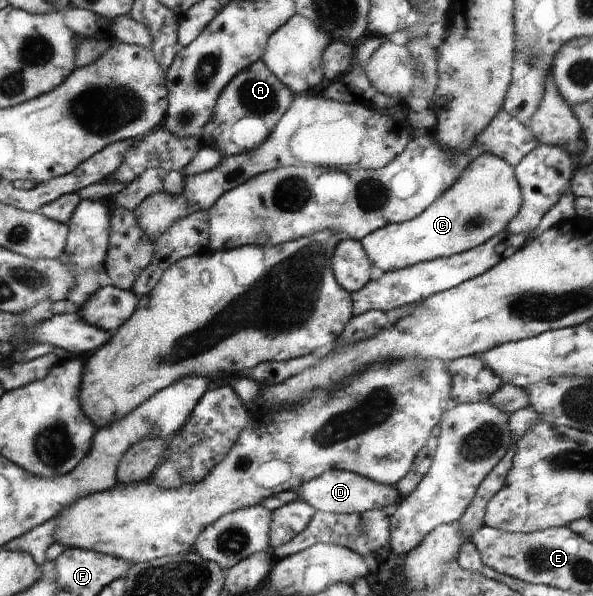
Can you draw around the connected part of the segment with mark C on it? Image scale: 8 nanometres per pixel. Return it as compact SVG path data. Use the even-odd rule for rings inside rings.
M490 152L475 153L468 168L460 174L459 180L448 191L444 191L422 215L402 224L387 224L360 240L372 266L380 268L384 273L412 267L414 264L471 250L492 239L492 236L506 231L508 224L511 224L523 207L523 189L520 188L518 177L514 176L514 169L507 161Z

